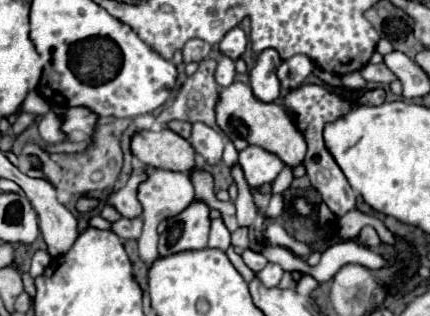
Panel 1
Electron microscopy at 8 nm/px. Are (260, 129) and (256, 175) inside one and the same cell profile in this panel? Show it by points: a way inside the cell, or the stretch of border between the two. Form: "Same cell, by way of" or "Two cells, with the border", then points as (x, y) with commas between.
Two cells, with the border (239, 151), (248, 148), (250, 145), (261, 146), (261, 148), (264, 148), (265, 150), (272, 152), (274, 155), (277, 155), (286, 165)

